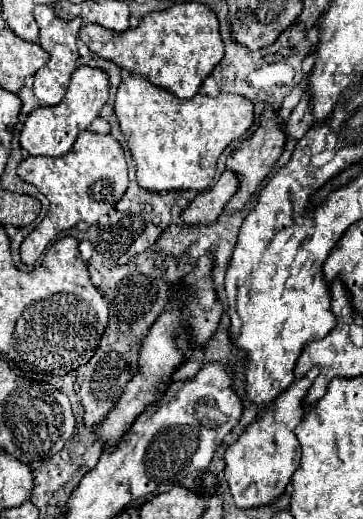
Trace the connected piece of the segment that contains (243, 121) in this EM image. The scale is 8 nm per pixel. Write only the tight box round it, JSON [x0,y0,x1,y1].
[115,73,253,191]

